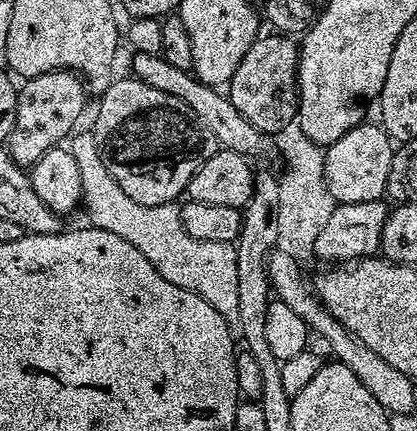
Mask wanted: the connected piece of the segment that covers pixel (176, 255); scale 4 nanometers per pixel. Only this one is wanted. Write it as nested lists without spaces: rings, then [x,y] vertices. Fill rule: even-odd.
[[[92,131],[80,132],[68,141],[67,147],[79,166],[79,182],[83,182],[81,199],[83,209],[89,215],[88,223],[99,230],[111,230],[111,234],[123,238],[123,242],[131,242],[131,246],[135,246],[135,250],[139,250],[139,254],[143,254],[143,258],[147,258],[167,282],[175,282],[175,286],[199,294],[203,302],[211,302],[211,306],[223,314],[223,322],[227,322],[233,337],[240,337],[236,247],[227,242],[202,242],[199,238],[191,238],[183,226],[181,209],[176,203],[143,206],[127,198],[119,182],[115,182],[107,166],[103,166]]]

